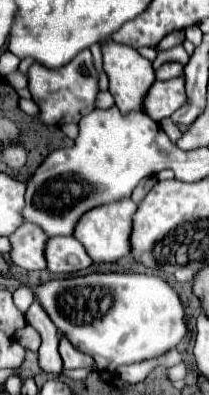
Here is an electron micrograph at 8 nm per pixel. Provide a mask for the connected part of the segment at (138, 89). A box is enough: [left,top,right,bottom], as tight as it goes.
[101,40,155,112]

